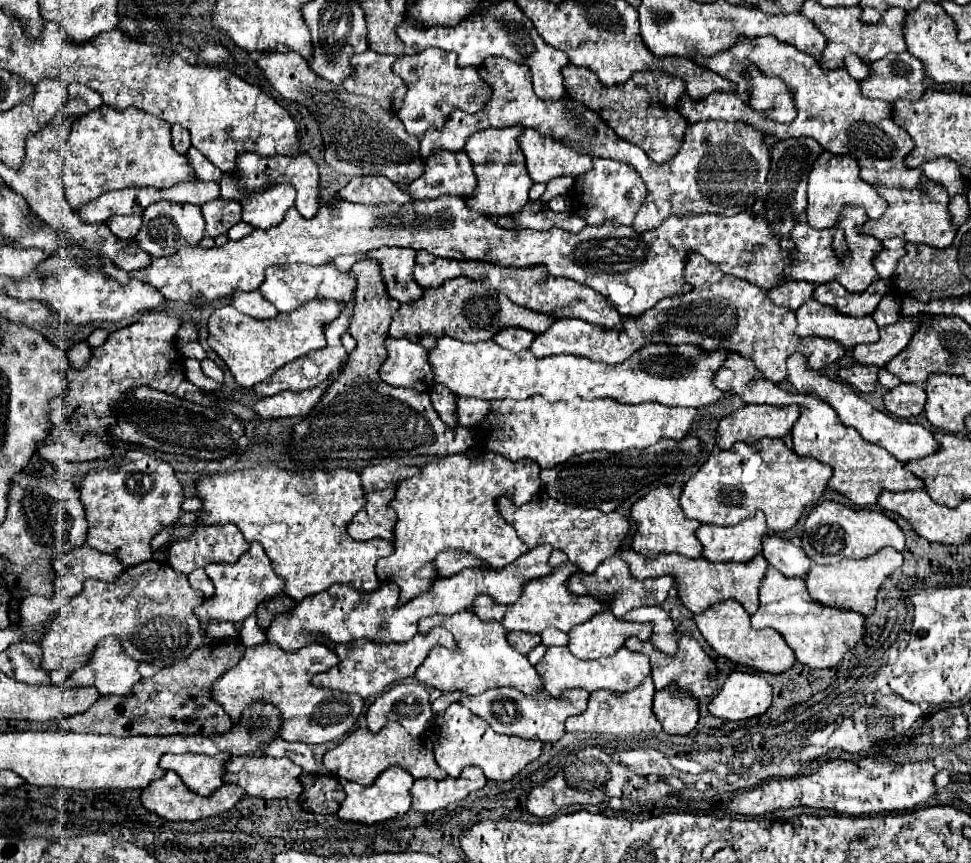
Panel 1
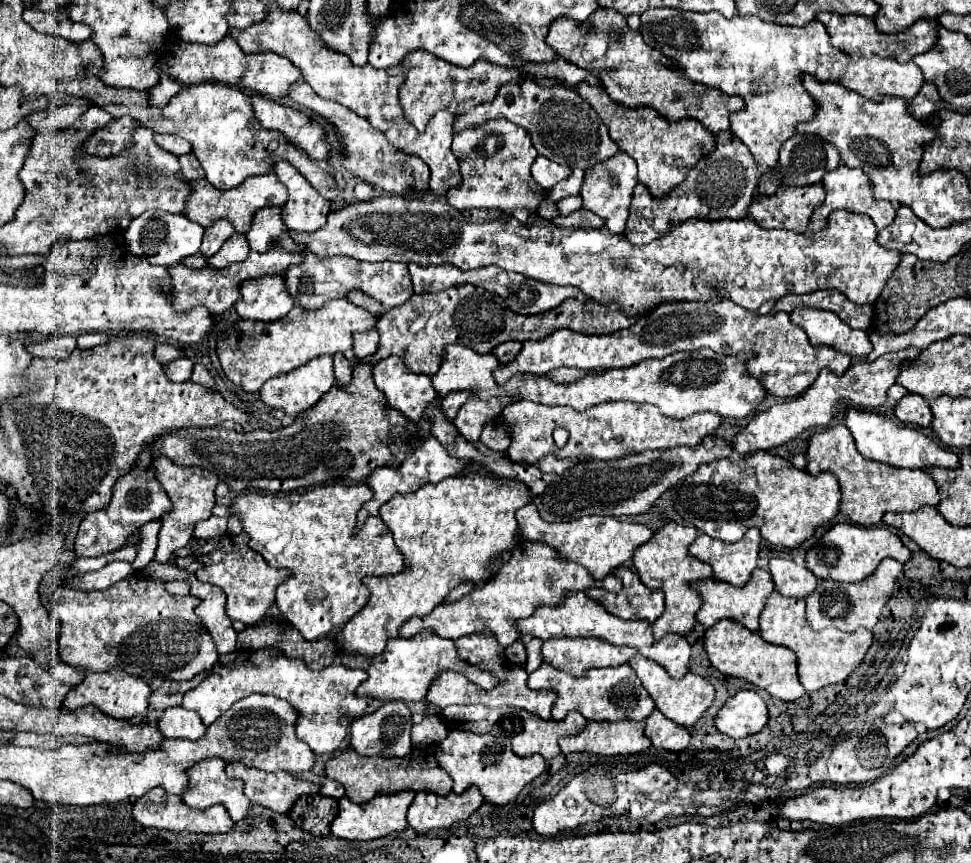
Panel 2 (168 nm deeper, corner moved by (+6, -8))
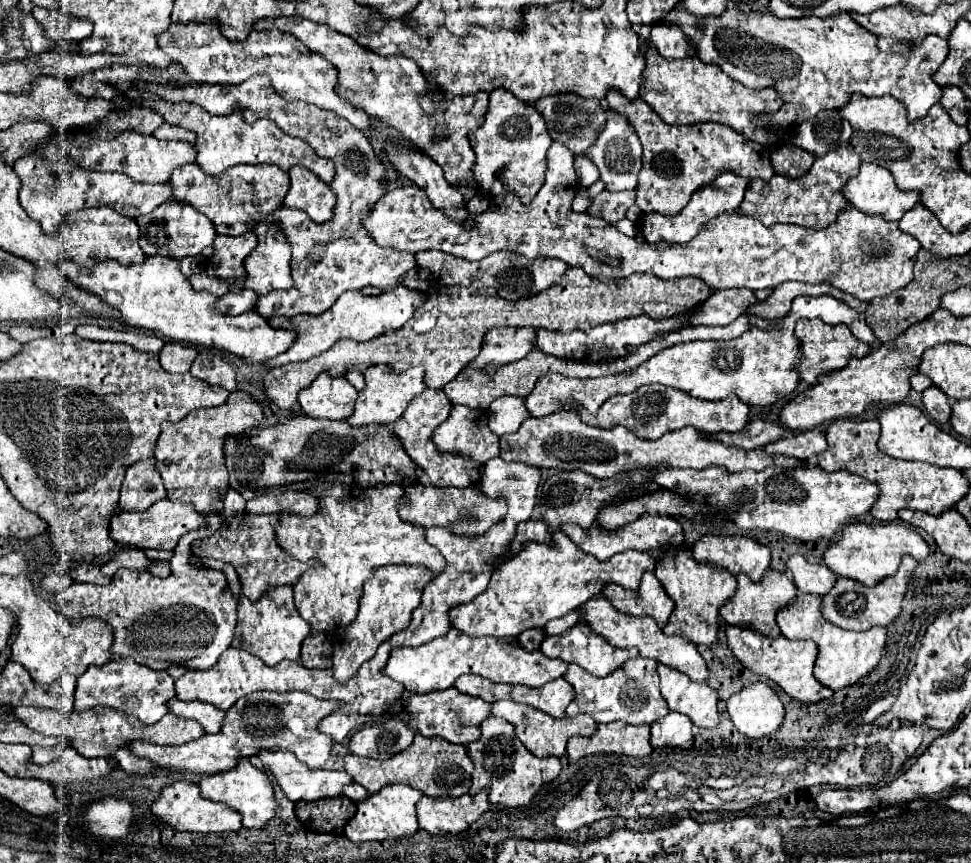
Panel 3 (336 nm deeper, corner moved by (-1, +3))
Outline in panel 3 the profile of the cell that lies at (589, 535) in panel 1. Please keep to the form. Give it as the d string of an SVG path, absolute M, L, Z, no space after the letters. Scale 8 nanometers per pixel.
M641 515L637 521L627 523L625 527L621 527L617 531L603 531L597 523L593 523L593 527L589 531L583 531L581 527L575 527L575 525L563 525L563 533L569 535L585 553L595 555L601 561L609 559L615 553L623 553L623 551L629 551L629 549L653 551L657 547L681 545L685 541L683 527L675 519L671 519L669 515Z

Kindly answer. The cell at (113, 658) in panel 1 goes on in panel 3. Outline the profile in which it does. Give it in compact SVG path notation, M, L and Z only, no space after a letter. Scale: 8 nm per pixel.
M115 659L105 663L103 667L91 665L81 677L77 678L75 689L74 709L87 711L93 707L111 707L123 711L127 715L137 717L141 723L155 723L159 721L169 709L169 699L175 697L175 681L169 677L167 671L153 671L135 663L133 659Z

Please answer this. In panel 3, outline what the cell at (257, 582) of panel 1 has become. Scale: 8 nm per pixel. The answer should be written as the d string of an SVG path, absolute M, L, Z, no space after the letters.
M251 513L235 515L229 519L223 519L221 529L215 535L191 543L191 551L197 557L211 557L211 559L221 559L225 563L231 563L239 575L243 595L257 601L269 587L295 585L307 569L321 565L317 561L303 563L303 561L287 555L275 539L277 525L279 525L279 517L275 513L271 513L271 515L251 515Z

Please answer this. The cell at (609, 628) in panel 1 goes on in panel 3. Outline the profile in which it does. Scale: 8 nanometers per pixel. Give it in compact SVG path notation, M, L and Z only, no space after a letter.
M577 623L573 629L567 629L561 635L547 637L541 645L541 651L547 657L561 657L567 663L575 663L575 665L583 667L585 671L589 671L591 675L597 675L597 677L609 675L611 671L615 671L623 663L627 663L627 659L639 655L635 647L633 649L615 649L615 647L611 647L611 643L607 643L607 639L603 639L601 635L595 635L595 631L591 631L591 627L587 627L587 623Z

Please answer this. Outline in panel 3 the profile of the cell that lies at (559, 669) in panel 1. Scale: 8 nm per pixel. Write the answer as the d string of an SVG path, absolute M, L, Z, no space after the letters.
M629 659L621 669L613 671L607 677L595 677L577 665L569 665L563 679L569 681L575 689L575 699L567 707L567 717L585 713L591 715L597 723L625 721L629 725L651 725L669 713L669 707L659 693L657 661L653 659Z

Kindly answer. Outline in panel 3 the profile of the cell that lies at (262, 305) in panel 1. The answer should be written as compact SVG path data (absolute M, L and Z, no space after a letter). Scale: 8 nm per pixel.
M267 215L267 219L259 219L255 223L253 233L257 235L257 247L247 255L245 259L245 287L253 289L259 295L267 295L275 289L291 289L293 279L289 273L289 261L291 261L291 245L287 243L283 231L279 231L279 223L275 223L273 215Z

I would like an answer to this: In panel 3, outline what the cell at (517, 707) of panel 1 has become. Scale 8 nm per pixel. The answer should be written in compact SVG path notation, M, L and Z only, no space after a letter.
M497 701L493 705L493 715L507 719L515 727L515 735L519 737L519 741L537 757L563 757L565 745L573 735L591 737L597 731L597 723L591 719L591 715L577 715L575 719L553 719L551 715L537 711L535 707L519 705L515 701Z

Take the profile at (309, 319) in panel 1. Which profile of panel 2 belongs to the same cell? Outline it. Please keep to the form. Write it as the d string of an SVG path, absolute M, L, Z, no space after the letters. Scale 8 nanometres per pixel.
M346 298L326 302L320 310L304 310L294 306L284 318L276 322L232 322L230 328L220 332L216 352L226 378L240 386L244 392L258 392L262 384L278 374L290 372L312 358L322 354L350 352L352 334L358 330L372 330L376 326L376 316L350 304Z

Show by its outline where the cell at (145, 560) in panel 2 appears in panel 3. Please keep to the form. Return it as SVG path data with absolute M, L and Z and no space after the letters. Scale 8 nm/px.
M159 499L147 511L121 511L115 509L109 523L109 537L121 545L135 545L141 549L171 551L177 547L179 537L189 531L205 527L205 515L199 515L191 503L175 503L171 499Z

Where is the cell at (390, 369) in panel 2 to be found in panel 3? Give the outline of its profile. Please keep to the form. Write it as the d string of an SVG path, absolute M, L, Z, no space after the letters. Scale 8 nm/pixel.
M371 367L365 373L365 389L363 393L359 393L357 403L355 403L355 413L353 417L347 421L353 427L365 427L365 425L391 425L395 423L395 419L399 419L403 415L403 411L407 409L409 401L413 397L417 397L419 393L423 393L425 383L423 383L423 369L413 367L409 371L405 371L403 375L395 375L385 371L383 367Z

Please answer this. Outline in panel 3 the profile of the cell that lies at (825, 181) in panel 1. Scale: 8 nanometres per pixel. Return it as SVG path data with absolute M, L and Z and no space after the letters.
M863 163L859 175L853 177L845 185L843 195L859 211L865 211L869 215L881 215L887 221L899 221L905 215L907 209L911 209L911 207L915 207L919 203L919 191L901 191L901 189L897 189L891 171L887 171L885 167L879 167L875 163Z

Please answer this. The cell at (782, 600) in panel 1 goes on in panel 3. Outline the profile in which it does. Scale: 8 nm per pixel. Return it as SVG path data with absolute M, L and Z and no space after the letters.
M799 595L789 607L781 609L777 615L777 623L781 629L781 635L787 639L809 639L815 641L819 647L819 655L815 661L815 677L827 685L833 691L847 689L855 685L861 677L873 671L877 667L881 653L885 649L885 629L883 627L871 627L869 631L855 633L845 631L823 619L821 615L821 601L815 595Z

